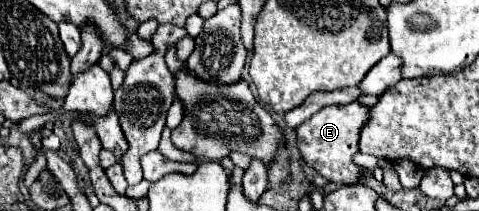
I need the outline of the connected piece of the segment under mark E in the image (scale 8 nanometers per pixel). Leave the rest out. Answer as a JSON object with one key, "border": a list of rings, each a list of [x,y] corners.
{"border":[[[359,102],[325,106],[309,120],[305,120],[297,128],[297,136],[299,136],[299,150],[307,166],[315,168],[329,182],[357,184],[361,178],[361,168],[353,162],[353,156],[359,152],[359,132],[367,124],[367,120],[369,120],[369,108]]]}

